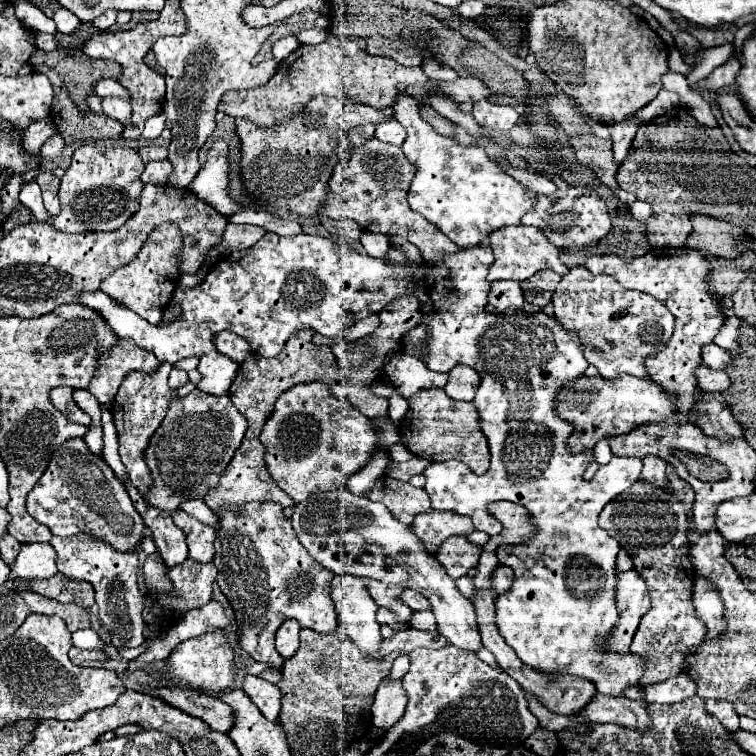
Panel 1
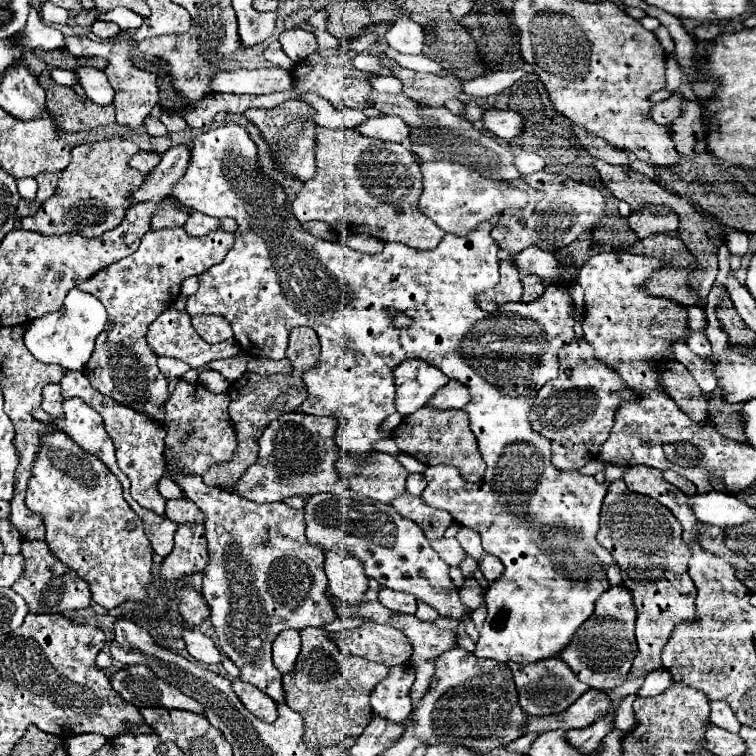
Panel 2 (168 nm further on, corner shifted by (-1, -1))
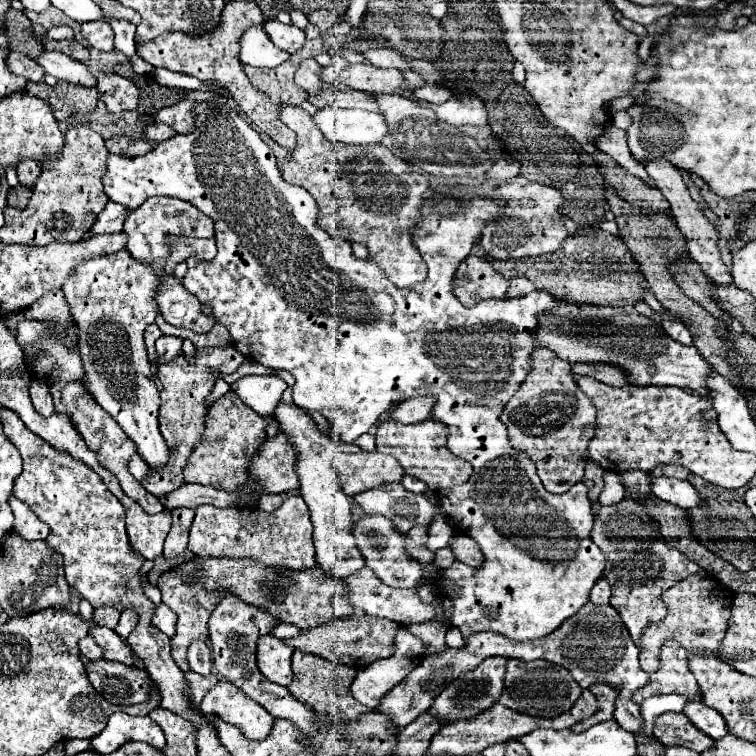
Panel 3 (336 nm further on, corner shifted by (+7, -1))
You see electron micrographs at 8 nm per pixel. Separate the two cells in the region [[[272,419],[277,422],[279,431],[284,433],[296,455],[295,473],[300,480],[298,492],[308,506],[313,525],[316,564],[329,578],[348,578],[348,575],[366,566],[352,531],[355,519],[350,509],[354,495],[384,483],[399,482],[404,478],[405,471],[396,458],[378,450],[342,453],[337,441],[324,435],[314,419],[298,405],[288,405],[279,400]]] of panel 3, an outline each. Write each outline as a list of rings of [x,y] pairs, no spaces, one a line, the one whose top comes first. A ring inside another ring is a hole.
[[[279,400],[273,411],[273,420],[277,422],[279,431],[284,433],[288,444],[296,455],[295,473],[300,480],[299,495],[304,499],[313,525],[313,540],[316,549],[316,564],[324,570],[329,578],[348,578],[354,572],[366,566],[364,555],[357,546],[352,531],[355,519],[350,511],[353,498],[341,490],[337,482],[337,473],[333,466],[334,458],[340,455],[338,443],[333,437],[324,435],[314,419],[304,409],[295,404]]]
[[[371,452],[340,453],[334,458],[334,469],[341,490],[350,498],[384,483],[399,482],[405,471],[392,455]]]

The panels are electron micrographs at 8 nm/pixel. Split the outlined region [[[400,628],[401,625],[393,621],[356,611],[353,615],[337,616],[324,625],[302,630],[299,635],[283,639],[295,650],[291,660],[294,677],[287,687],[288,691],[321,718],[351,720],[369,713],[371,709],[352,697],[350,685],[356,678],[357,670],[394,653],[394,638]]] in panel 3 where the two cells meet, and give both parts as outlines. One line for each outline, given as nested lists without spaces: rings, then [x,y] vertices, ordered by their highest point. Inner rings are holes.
[[[356,611],[353,615],[337,616],[324,625],[302,630],[299,635],[283,640],[294,650],[359,670],[378,659],[386,659],[394,653],[394,638],[400,628],[402,628],[401,625],[393,621],[373,617],[363,611]]]
[[[297,650],[292,655],[291,668],[294,677],[291,685],[287,687],[288,691],[298,701],[306,703],[312,708],[316,716],[351,720],[358,719],[361,715],[371,711],[371,709],[356,701],[350,693],[350,685],[356,678],[356,668],[328,662],[327,659],[322,659],[322,657]]]

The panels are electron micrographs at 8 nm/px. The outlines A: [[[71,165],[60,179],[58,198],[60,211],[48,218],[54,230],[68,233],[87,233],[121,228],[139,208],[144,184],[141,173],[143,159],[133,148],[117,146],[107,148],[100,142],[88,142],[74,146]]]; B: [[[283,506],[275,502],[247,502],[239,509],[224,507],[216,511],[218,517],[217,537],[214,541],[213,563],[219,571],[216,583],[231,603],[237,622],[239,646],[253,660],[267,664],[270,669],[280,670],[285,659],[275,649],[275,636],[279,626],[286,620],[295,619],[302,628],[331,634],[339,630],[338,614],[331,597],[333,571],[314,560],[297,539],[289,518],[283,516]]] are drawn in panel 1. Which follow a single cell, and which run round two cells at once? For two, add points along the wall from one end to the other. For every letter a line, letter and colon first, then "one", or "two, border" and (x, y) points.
A: one
B: one

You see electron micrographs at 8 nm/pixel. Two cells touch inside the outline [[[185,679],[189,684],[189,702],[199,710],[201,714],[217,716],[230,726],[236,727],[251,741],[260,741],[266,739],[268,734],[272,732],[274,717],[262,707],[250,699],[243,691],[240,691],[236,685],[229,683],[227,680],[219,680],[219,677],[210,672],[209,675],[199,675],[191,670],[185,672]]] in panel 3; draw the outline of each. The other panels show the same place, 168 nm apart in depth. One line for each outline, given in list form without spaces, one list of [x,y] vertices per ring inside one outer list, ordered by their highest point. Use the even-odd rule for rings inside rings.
[[[191,670],[185,672],[185,679],[188,680],[189,684],[189,702],[193,707],[198,709],[201,699],[218,683],[219,677],[212,672],[204,676]]]
[[[227,680],[218,683],[201,699],[201,714],[217,716],[236,727],[251,741],[266,739],[272,732],[274,717]]]

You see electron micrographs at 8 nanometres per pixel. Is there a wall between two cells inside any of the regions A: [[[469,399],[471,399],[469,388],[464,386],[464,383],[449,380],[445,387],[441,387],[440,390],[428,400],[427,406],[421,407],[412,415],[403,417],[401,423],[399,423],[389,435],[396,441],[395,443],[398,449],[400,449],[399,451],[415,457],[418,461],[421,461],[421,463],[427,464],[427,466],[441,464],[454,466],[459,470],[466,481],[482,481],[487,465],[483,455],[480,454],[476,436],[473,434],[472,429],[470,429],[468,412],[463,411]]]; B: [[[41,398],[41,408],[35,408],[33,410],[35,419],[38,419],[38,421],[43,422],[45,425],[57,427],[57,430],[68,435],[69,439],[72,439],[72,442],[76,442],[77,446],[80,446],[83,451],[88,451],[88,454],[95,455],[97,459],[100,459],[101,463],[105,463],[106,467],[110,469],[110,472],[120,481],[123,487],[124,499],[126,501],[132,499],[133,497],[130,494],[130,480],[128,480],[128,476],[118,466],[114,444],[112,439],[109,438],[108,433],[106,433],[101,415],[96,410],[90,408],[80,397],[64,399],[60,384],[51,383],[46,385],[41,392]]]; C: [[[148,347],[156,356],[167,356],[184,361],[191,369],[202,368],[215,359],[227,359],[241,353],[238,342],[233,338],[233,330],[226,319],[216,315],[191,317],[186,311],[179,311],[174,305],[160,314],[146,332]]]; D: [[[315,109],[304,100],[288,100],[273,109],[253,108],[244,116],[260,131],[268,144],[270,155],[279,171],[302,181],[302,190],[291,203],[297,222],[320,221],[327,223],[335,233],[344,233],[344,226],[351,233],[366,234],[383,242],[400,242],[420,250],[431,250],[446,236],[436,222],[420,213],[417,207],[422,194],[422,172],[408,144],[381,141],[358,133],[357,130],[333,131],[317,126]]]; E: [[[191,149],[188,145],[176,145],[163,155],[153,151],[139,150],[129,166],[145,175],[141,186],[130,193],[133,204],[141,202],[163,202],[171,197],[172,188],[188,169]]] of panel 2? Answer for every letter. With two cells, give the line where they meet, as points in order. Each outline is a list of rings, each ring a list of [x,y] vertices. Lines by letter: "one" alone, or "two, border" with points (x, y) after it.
A: two, border (427, 406), (434, 406), (437, 409), (460, 408), (462, 410)
B: two, border (65, 399), (62, 402), (63, 414), (59, 417), (50, 415), (40, 408)
C: two, border (191, 317), (191, 326), (195, 332), (208, 342), (215, 343), (232, 338)
D: two, border (317, 126), (315, 128), (316, 169), (312, 177), (303, 184)
E: two, border (161, 155), (159, 162), (145, 176)

